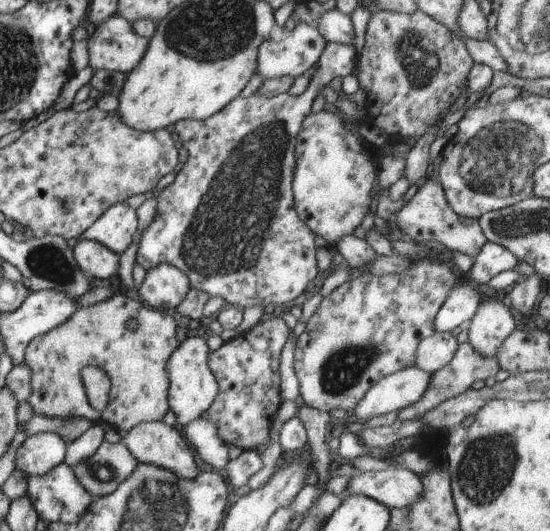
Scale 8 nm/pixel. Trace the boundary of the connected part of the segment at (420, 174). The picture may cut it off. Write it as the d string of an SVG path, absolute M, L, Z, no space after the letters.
M437 126L431 127L423 137L417 139L414 148L408 153L405 158L405 177L409 184L419 186L426 181L426 171L429 166L429 147L436 139L435 133L438 131Z

